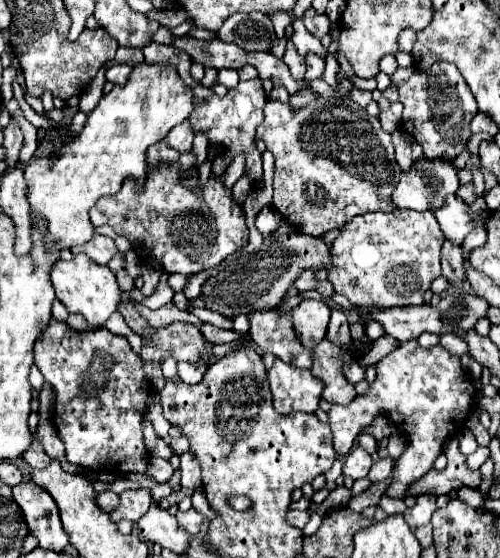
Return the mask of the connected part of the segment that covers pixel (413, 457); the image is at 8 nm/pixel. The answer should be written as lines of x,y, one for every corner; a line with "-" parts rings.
416,339
400,343
398,349
388,353
376,363
376,381
368,393
354,397
348,405
332,405
328,411
334,435
334,449
340,457
348,455
358,433
366,429
378,413
386,413
390,421
408,439
406,451
396,459
392,483
386,489
388,497
404,497
404,487
418,479
434,465
446,441
458,435
468,421
476,401
476,389
470,375
464,371
460,357
450,355
442,345
422,349

